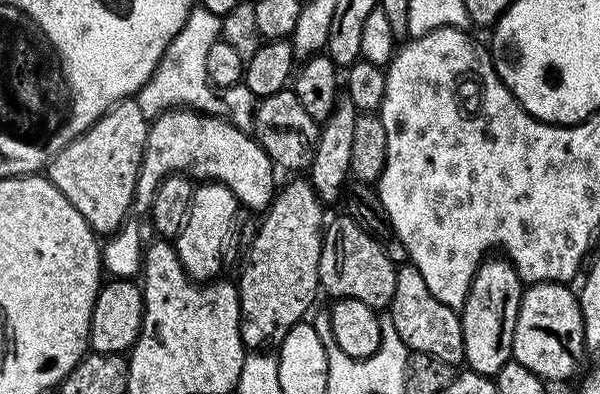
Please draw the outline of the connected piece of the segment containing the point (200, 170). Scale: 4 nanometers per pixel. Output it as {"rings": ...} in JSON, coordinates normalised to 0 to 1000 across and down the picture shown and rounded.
{"rings":[[[305,274],[278,279],[252,302],[218,541],[245,546],[257,487],[263,487],[263,467],[285,442],[312,442],[322,457],[340,462],[368,462],[390,487],[395,515],[427,518],[433,492],[455,490],[453,431],[457,416],[415,332],[398,330],[355,289],[332,289],[328,279]]]}

